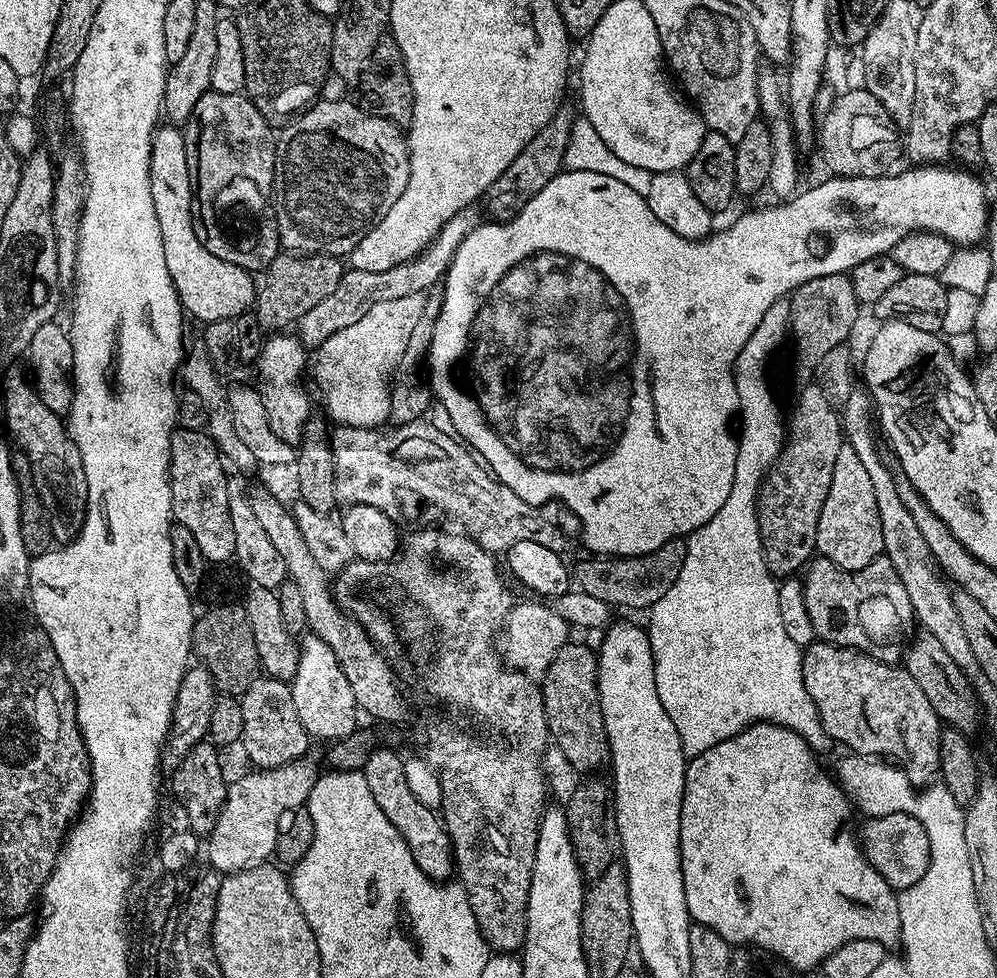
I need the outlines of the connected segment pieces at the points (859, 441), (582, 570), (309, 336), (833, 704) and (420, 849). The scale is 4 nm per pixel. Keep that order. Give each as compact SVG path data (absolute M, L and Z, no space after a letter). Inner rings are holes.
M854 388L842 403L840 410L841 429L845 441L861 459L862 466L869 473L870 482L874 485L874 498L877 499L878 516L882 525L883 553L890 558L891 564L898 571L898 576L902 579L907 594L910 595L911 606L915 610L917 623L921 629L933 634L946 654L953 658L954 662L958 662L967 675L977 675L979 669L976 657L966 637L966 631L962 628L953 593L938 576L939 571L933 562L929 547L926 546L926 540L922 537L922 532L918 529L913 515L902 502L901 495L898 494L897 479L895 475L892 476L878 452L870 428L870 418L872 419L873 414L874 406L871 402L871 395L862 388L861 390Z
M676 537L646 555L588 558L592 560L586 560L574 568L574 584L577 589L606 602L611 608L648 610L677 581L687 549L687 541L683 537Z
M469 206L458 210L454 218L440 231L440 235L432 241L426 254L419 258L413 258L405 264L399 264L381 272L371 272L367 266L360 266L353 272L352 269L345 271L342 282L338 282L338 290L334 290L330 298L318 302L318 306L314 306L310 314L300 319L298 322L299 339L305 345L319 346L330 338L330 334L338 330L346 330L346 326L352 324L361 310L374 306L378 302L386 302L390 298L406 298L406 294L426 293L435 284L441 283L448 267L452 264L458 246L462 246L462 242L469 234L481 225L482 217L478 209L479 207Z
M813 642L803 649L804 661L802 662L802 674L804 675L804 685L806 686L806 694L810 694L810 698L816 712L820 715L820 725L826 730L826 734L833 742L845 744L849 753L857 756L870 756L878 760L883 760L885 765L895 766L912 781L916 786L927 786L937 779L940 767L940 733L942 731L942 721L936 715L934 706L930 706L930 702L926 699L926 694L922 694L922 690L918 686L918 682L914 682L914 678L910 678L910 674L904 671L903 667L895 664L883 664L870 656L865 656L852 648L840 648L837 644L826 644L823 642Z
M377 746L366 758L362 769L366 778L366 786L370 786L370 794L374 794L374 802L378 802L378 810L390 818L390 822L402 834L410 854L414 854L414 862L427 874L429 880L444 882L454 872L454 855L448 831L444 829L443 819L433 809L422 806L418 798L414 798L410 786L406 782L404 769L405 757L396 753L392 746Z

